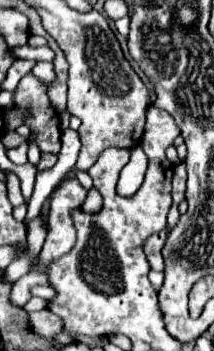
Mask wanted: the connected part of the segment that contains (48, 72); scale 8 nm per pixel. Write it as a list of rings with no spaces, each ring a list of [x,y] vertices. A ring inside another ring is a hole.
[[[38,61],[32,69],[32,73],[44,83],[44,85],[50,85],[50,81],[54,79],[54,67],[52,63],[46,63],[46,61]]]

